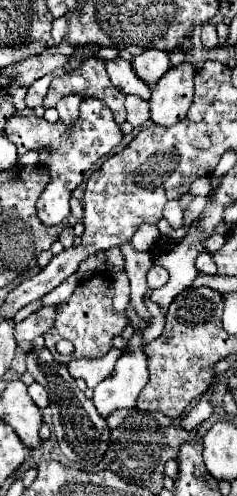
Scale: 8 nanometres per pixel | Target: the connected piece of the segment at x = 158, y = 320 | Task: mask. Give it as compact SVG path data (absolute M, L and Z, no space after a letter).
M147 300L145 303L152 316L151 325L143 332L143 343L145 343L146 346L161 335L165 326L166 316L156 303L150 300Z

